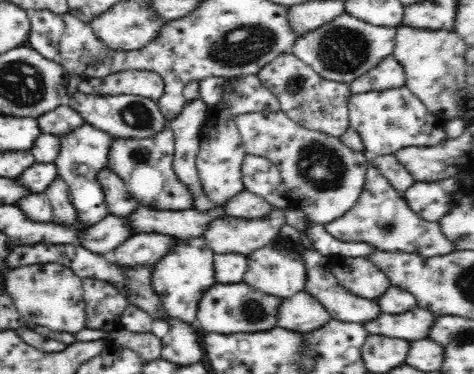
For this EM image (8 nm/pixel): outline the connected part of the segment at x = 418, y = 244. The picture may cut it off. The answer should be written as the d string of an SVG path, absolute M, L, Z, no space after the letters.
M367 167L366 183L355 205L347 211L347 214L327 223L324 227L342 242L365 242L379 251L401 251L433 257L455 250L453 242L441 231L440 223L419 217L409 207L404 196L391 186L376 167Z

